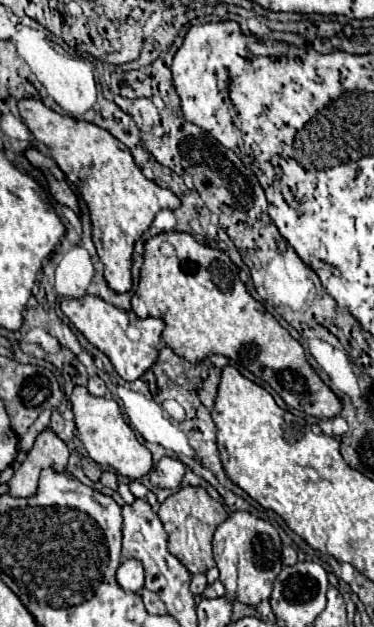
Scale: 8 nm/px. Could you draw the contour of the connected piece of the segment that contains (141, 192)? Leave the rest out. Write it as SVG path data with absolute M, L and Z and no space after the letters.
M33 98L21 100L19 112L35 140L51 150L51 156L59 168L77 186L83 200L87 202L93 222L93 242L101 262L105 264L105 280L109 288L121 294L129 292L133 288L131 266L135 242L151 226L155 214L161 208L175 210L179 208L181 200L171 190L159 188L155 182L147 180L141 168L135 164L129 148L111 136L105 128L75 120L71 116L61 116L47 108L41 100Z

